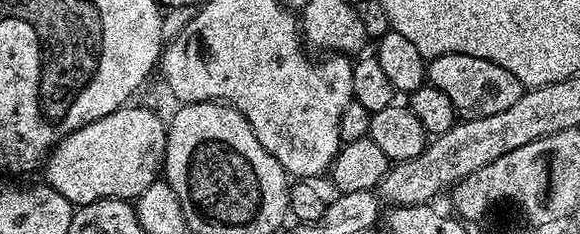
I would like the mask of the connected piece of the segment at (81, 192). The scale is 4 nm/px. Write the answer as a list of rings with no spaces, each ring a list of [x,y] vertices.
[[[122,105],[110,116],[102,116],[67,134],[43,163],[43,181],[66,196],[73,207],[103,198],[135,200],[161,177],[168,139],[165,119],[142,106],[132,105]]]

